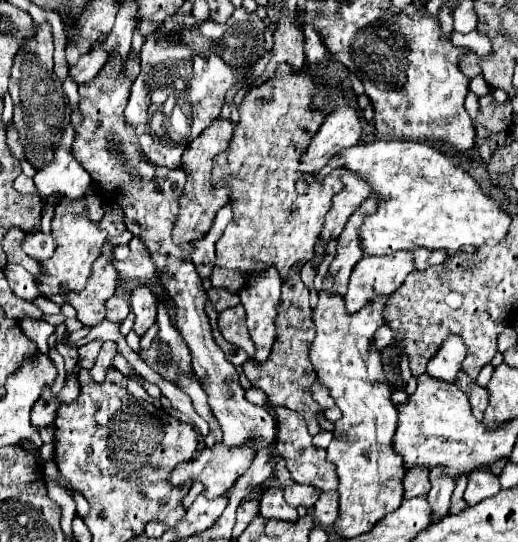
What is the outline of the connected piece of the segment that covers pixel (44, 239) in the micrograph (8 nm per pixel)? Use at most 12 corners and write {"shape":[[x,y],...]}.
{"shape":[[27,234],[23,250],[43,262],[53,256],[57,244],[51,234]]}

